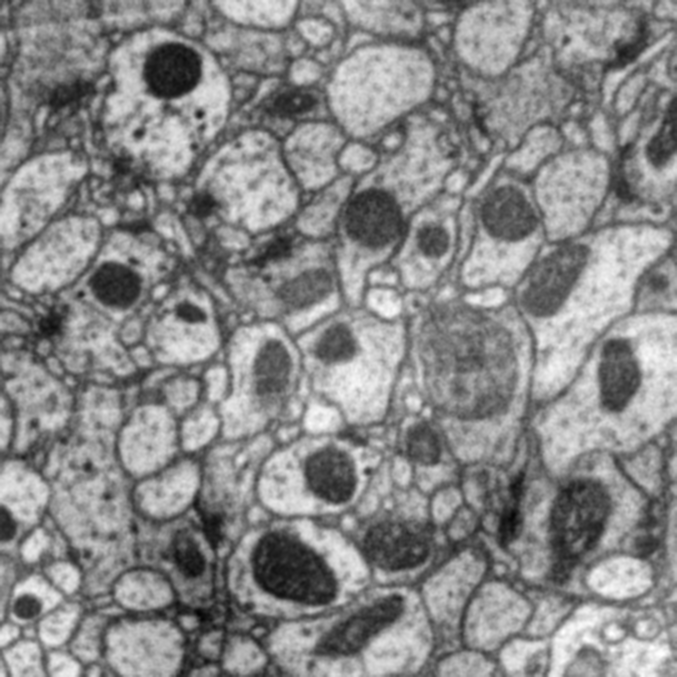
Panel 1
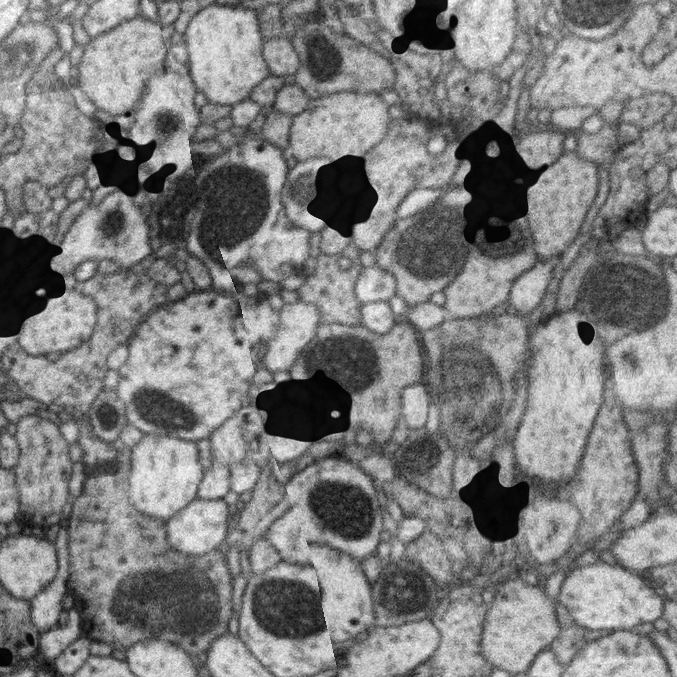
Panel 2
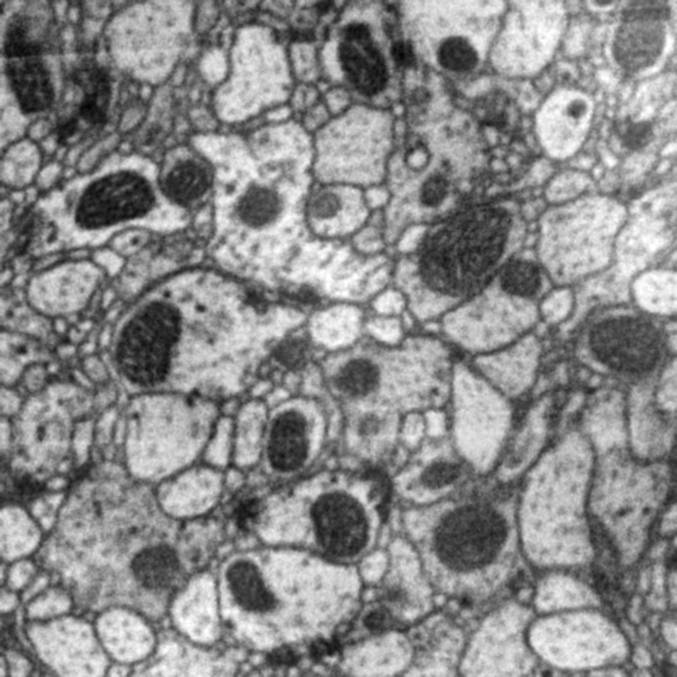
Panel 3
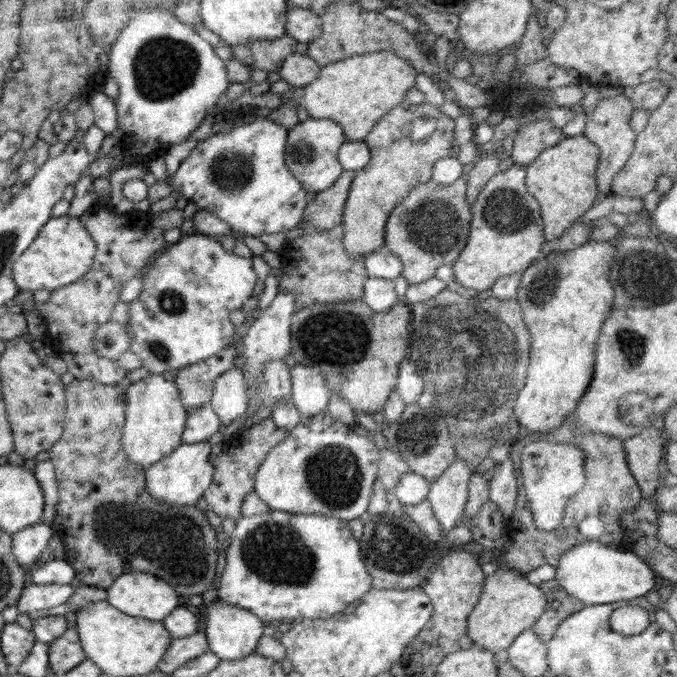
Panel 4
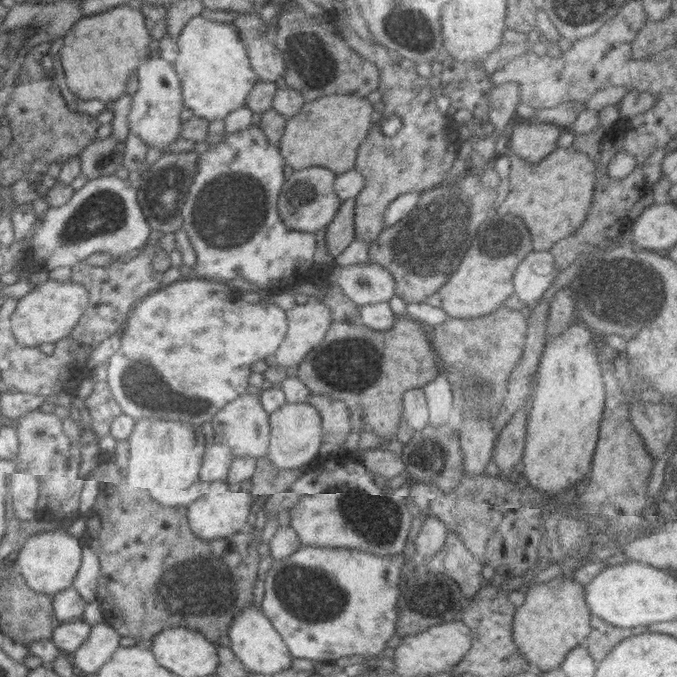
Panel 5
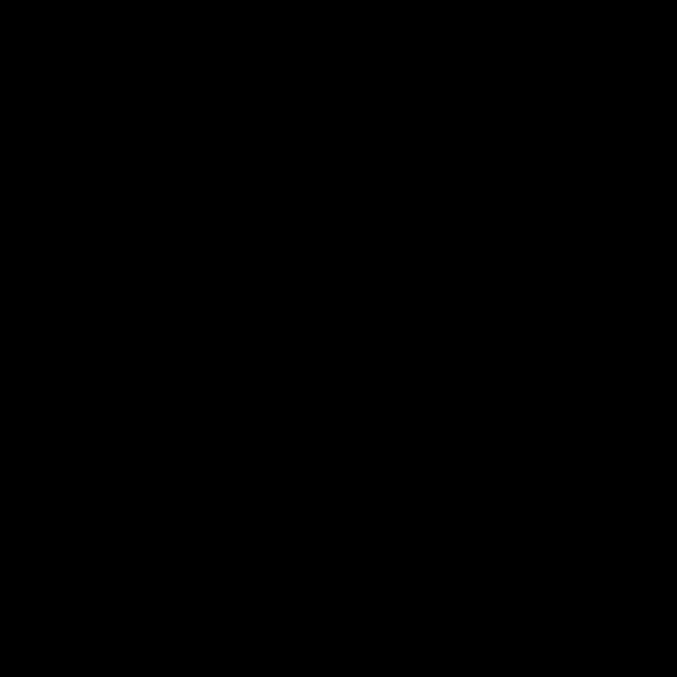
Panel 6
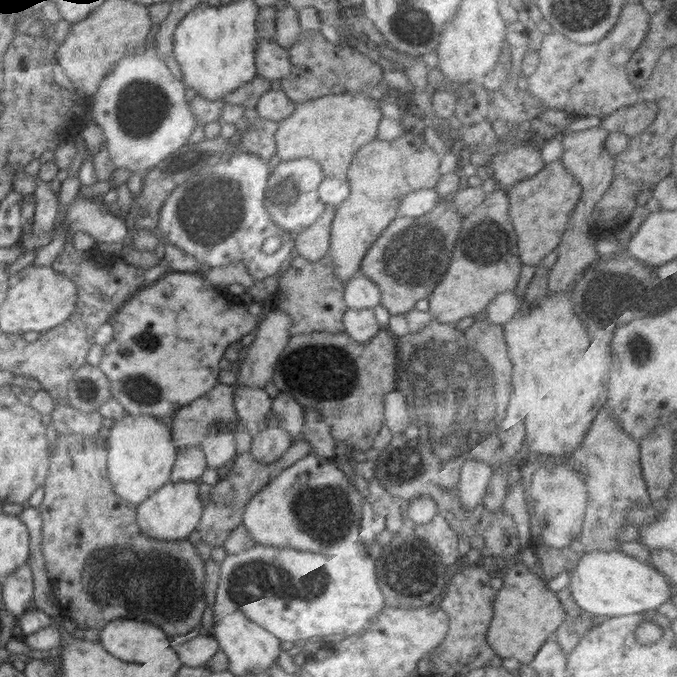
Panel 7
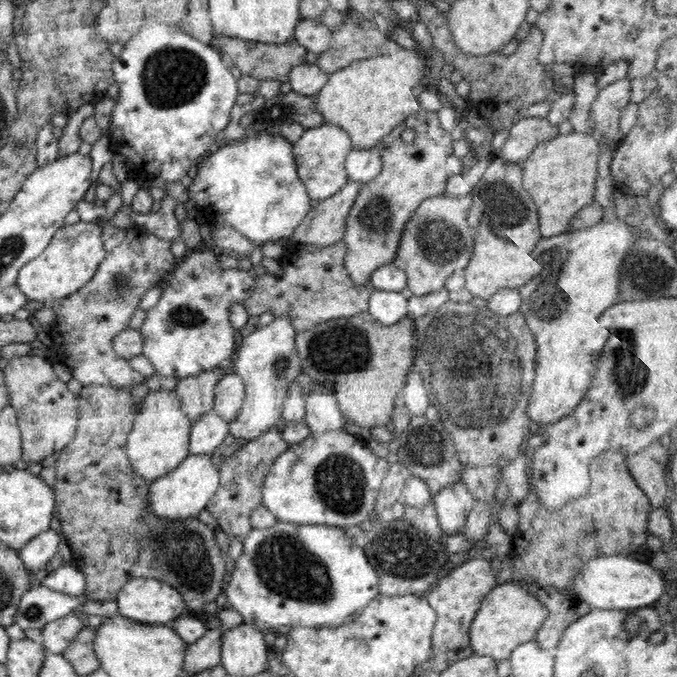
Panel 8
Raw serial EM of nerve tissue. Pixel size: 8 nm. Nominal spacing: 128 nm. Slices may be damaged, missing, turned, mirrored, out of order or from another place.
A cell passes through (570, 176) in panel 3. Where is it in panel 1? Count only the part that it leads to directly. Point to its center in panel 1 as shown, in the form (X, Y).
(543, 141)

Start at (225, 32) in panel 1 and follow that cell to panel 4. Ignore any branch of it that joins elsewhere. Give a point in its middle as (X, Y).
(265, 54)

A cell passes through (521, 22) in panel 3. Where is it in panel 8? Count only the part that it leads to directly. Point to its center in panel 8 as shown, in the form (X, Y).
(483, 22)

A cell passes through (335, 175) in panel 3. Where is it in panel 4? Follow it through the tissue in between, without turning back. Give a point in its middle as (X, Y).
(356, 92)

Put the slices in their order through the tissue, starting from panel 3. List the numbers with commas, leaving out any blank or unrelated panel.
3, 5, 2, 7, 4, 8, 1

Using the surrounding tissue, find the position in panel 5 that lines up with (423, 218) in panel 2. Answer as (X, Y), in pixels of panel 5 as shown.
(422, 220)

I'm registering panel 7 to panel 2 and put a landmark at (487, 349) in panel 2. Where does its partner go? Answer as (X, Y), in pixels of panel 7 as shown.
(469, 353)

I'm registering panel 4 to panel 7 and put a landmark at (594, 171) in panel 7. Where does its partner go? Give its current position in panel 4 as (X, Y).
(615, 141)

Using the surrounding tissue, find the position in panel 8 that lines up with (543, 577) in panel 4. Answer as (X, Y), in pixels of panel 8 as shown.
(549, 585)

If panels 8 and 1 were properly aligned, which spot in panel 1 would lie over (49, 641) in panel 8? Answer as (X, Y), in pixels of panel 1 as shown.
(43, 633)

